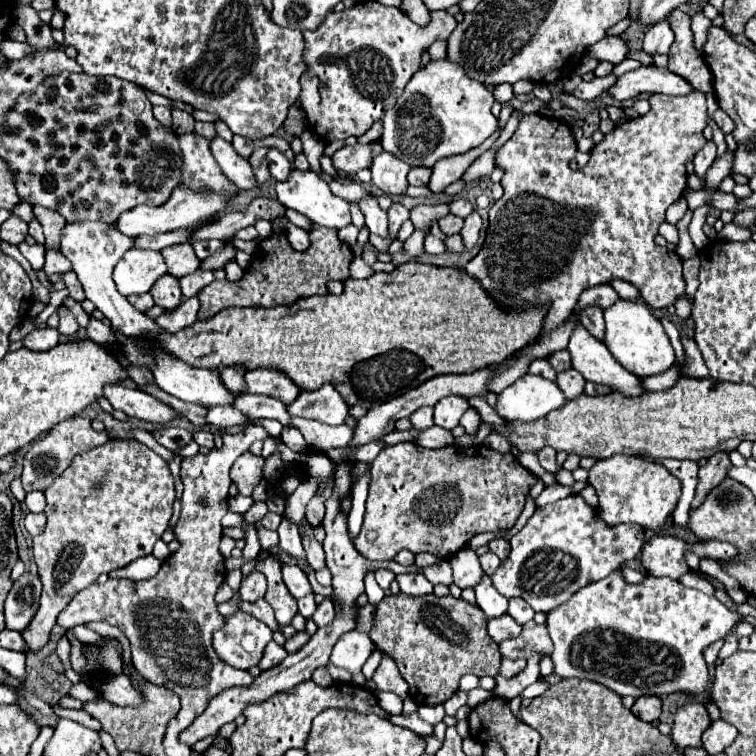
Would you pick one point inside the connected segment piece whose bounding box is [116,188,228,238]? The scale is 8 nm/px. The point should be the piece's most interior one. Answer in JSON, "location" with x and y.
{"location":[184,208]}

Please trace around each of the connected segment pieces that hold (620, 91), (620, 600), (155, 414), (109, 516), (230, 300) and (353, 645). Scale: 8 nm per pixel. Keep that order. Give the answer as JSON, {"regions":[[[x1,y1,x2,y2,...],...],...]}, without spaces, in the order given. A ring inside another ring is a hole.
{"regions":[[[642,66,638,70,632,70,632,72,626,72,626,74,618,76,616,84,610,86,608,92,616,100,628,100,628,98,636,98,642,92,684,96,692,90,686,84,686,80,668,72,668,68]],[[620,570,576,592,566,604,548,614,546,626,554,642,550,654,554,662,554,674,562,678,586,678,608,686,620,696,662,696,672,692,704,692,710,684,708,668,702,658,702,650,716,640,722,640,730,628,742,622,743,616,730,612,716,598,704,592,686,588,672,578,646,576,642,584,630,586,624,582]],[[122,384,104,386,104,398,112,404,114,410,122,410,128,418,146,420,152,424,168,424,182,414,154,396,140,392,136,388,126,388]],[[110,440,104,446,78,454,66,468,66,472,62,472,62,476,58,476,54,484,44,490,44,496,46,528,40,536,34,538,34,560,44,588,36,616,22,630,22,638,26,644,24,654,38,652,48,644,50,630,56,624,58,614,74,598,74,592,80,592,82,588,90,586,104,572,108,574,112,570,124,568,140,556,152,554,154,542,160,540,160,536,168,528,176,492,174,478,168,470,166,460,154,454,154,450,136,440]],[[314,226,310,232,312,246,306,252,296,252,286,240,286,234,272,234,258,244,258,250,252,254,250,268,244,272,240,284,230,284,228,280,216,280,208,284,200,294,200,310,198,320,208,320,216,316,220,310,230,306,262,306,274,308,284,304,294,304,300,298,308,296,324,296,328,294,326,284,332,280,344,282,348,278,348,268,352,262,352,250,348,244,340,242,338,230]],[[354,630,354,632,340,636,340,640,334,644,330,662,334,666,340,666,352,672,354,684,364,684,366,680,362,676,362,664,368,660,372,650,374,650,374,644,368,638,368,634]]]}

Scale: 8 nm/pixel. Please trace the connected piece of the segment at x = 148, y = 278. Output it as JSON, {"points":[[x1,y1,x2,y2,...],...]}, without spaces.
{"points":[[132,248,114,266,112,278,122,296,150,292,154,282,166,274,166,264,160,252]]}

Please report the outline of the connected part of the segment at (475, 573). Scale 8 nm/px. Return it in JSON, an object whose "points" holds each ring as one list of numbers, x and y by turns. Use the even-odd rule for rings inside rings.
{"points":[[464,548,462,552,458,552,458,556,452,556,450,564,454,570,454,584,462,590,476,588,476,584,484,576,484,572,478,564,478,554,470,548]]}

